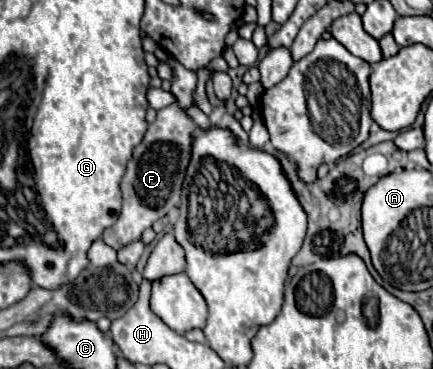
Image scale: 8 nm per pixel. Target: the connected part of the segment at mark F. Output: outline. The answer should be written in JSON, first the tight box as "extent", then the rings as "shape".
{"extent":[101,58,197,250],"shape":[[[169,58],[167,62],[173,66],[175,72],[171,84],[171,94],[175,96],[175,102],[157,112],[157,120],[149,124],[143,140],[135,146],[133,156],[127,164],[125,176],[121,180],[123,208],[119,220],[113,226],[105,228],[105,232],[101,234],[103,242],[115,250],[123,248],[125,244],[131,244],[133,240],[139,240],[145,228],[149,228],[157,218],[167,214],[181,200],[181,186],[185,180],[187,164],[191,160],[193,134],[197,130],[195,122],[187,116],[187,108],[195,104],[193,94],[197,86],[197,74],[193,70],[187,70],[173,58]]]}

